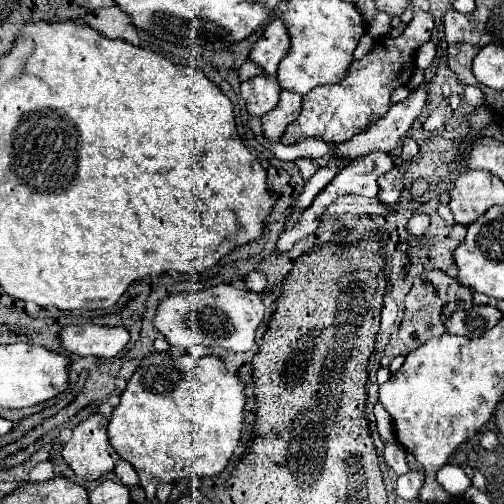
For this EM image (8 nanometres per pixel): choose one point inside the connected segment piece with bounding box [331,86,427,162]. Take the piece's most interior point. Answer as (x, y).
(385, 135)

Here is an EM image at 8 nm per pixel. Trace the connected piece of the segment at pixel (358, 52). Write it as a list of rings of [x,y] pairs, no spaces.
[[[363,34],[357,48],[355,48],[355,58],[363,58],[373,48],[373,44],[375,44],[375,38],[371,38],[369,34]]]

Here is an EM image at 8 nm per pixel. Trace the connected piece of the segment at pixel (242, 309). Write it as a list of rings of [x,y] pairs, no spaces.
[[[219,284],[207,290],[193,292],[189,296],[167,296],[157,306],[153,326],[175,348],[191,348],[195,344],[203,344],[207,348],[221,346],[225,350],[245,352],[253,348],[255,330],[263,320],[263,310],[263,294],[245,288],[233,288],[229,284]]]

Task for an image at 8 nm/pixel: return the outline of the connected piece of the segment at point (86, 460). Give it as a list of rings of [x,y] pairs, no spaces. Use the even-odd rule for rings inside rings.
[[[95,412],[91,416],[87,416],[83,422],[79,422],[75,428],[73,428],[73,438],[63,446],[61,454],[63,454],[63,460],[75,470],[75,474],[79,478],[85,478],[85,480],[97,480],[101,478],[105,472],[111,472],[115,468],[115,460],[119,458],[115,448],[111,446],[109,442],[109,436],[107,436],[107,424],[109,420]]]

